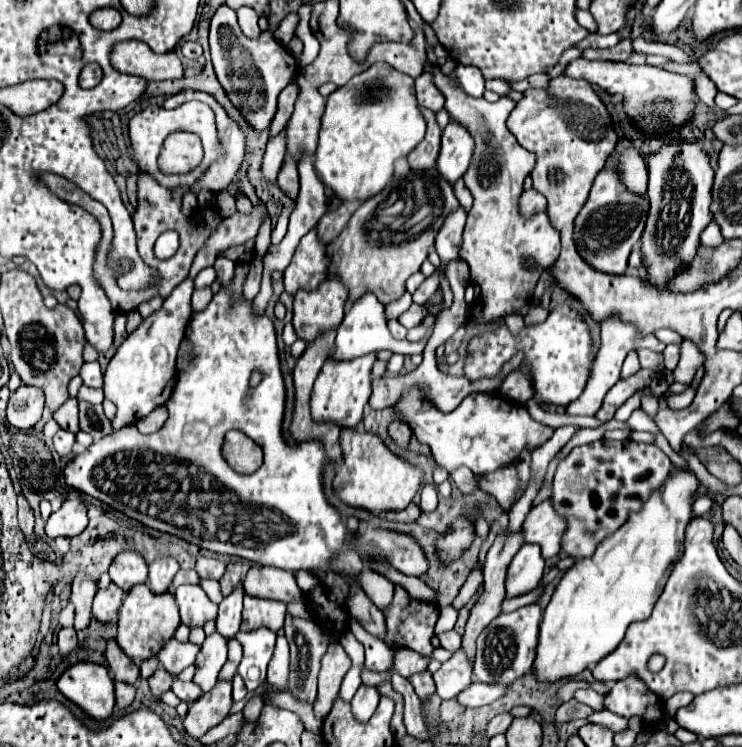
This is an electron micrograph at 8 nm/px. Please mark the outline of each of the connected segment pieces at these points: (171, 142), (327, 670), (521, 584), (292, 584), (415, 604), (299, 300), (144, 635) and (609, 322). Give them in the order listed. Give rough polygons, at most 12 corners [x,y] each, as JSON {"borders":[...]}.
{"borders":[[[177,131],[163,143],[159,169],[187,173],[203,159],[201,141]],[[339,643],[321,659],[313,713],[327,717],[351,659]],[[523,545],[507,569],[507,595],[533,591],[545,559],[539,545]],[[251,567],[245,593],[283,603],[305,601],[295,575]],[[395,587],[389,647],[431,655],[437,603]],[[339,277],[293,299],[293,325],[311,343],[343,319],[349,291]],[[135,585],[119,609],[119,647],[157,655],[179,627],[173,593]],[[619,315],[601,321],[601,347],[571,415],[595,415],[627,353],[663,351]]]}

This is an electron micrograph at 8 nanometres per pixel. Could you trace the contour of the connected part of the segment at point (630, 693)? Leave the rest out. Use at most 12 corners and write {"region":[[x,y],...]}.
{"region":[[637,677],[621,679],[605,695],[617,715],[647,725],[665,717],[663,699]]}

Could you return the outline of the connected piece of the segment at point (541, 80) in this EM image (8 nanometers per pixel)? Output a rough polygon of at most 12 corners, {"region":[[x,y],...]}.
{"region":[[547,73],[511,83],[515,91],[525,93],[529,89],[547,89],[551,77]]}

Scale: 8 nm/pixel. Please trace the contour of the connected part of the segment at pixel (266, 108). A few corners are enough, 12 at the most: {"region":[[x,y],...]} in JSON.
{"region":[[237,13],[211,19],[215,75],[257,133],[299,73],[271,31],[243,37]]}

